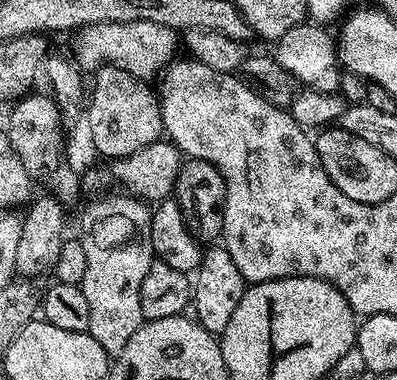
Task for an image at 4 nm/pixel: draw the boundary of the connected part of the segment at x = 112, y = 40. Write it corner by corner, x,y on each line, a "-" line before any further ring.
102,21
98,25
83,26
75,36
77,37
74,61
81,70
95,71
101,66
113,65
122,71
130,71
130,75
145,79
152,79
155,73
163,74
169,68
168,60
176,53
176,45
178,49
177,30
149,21

